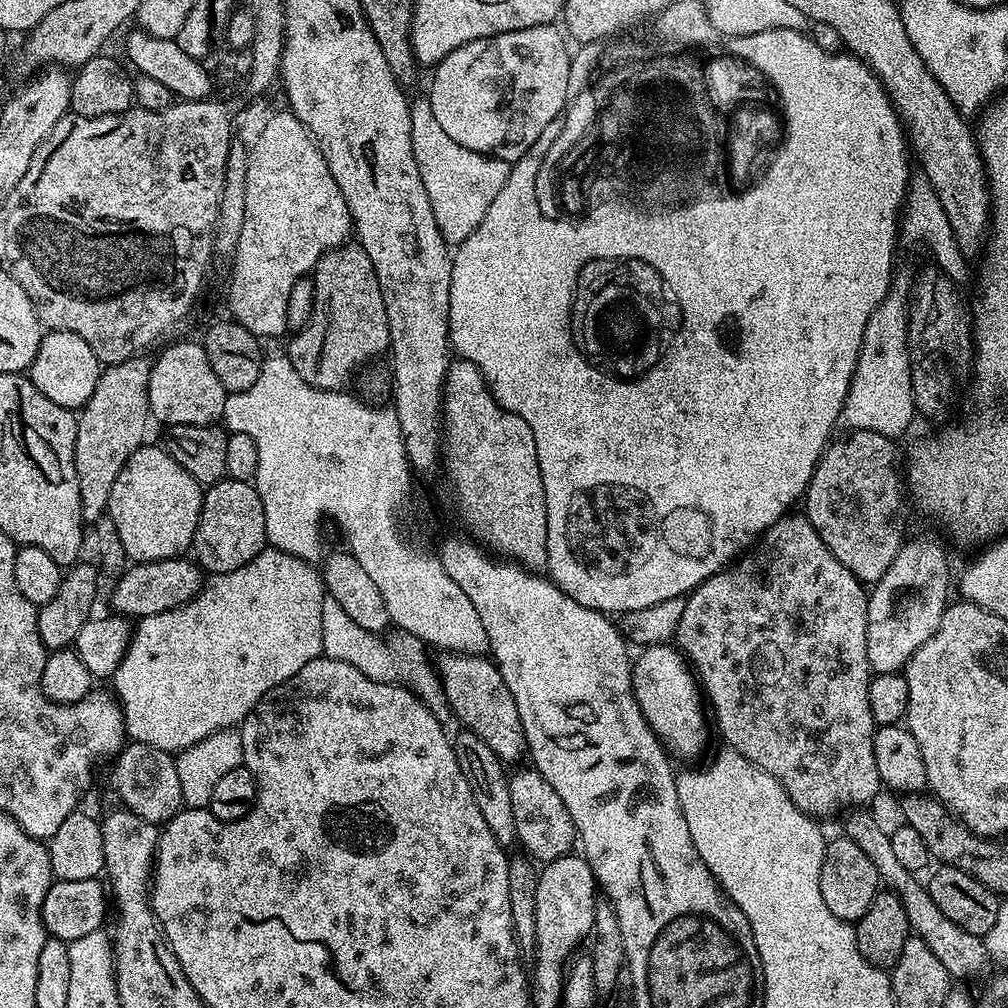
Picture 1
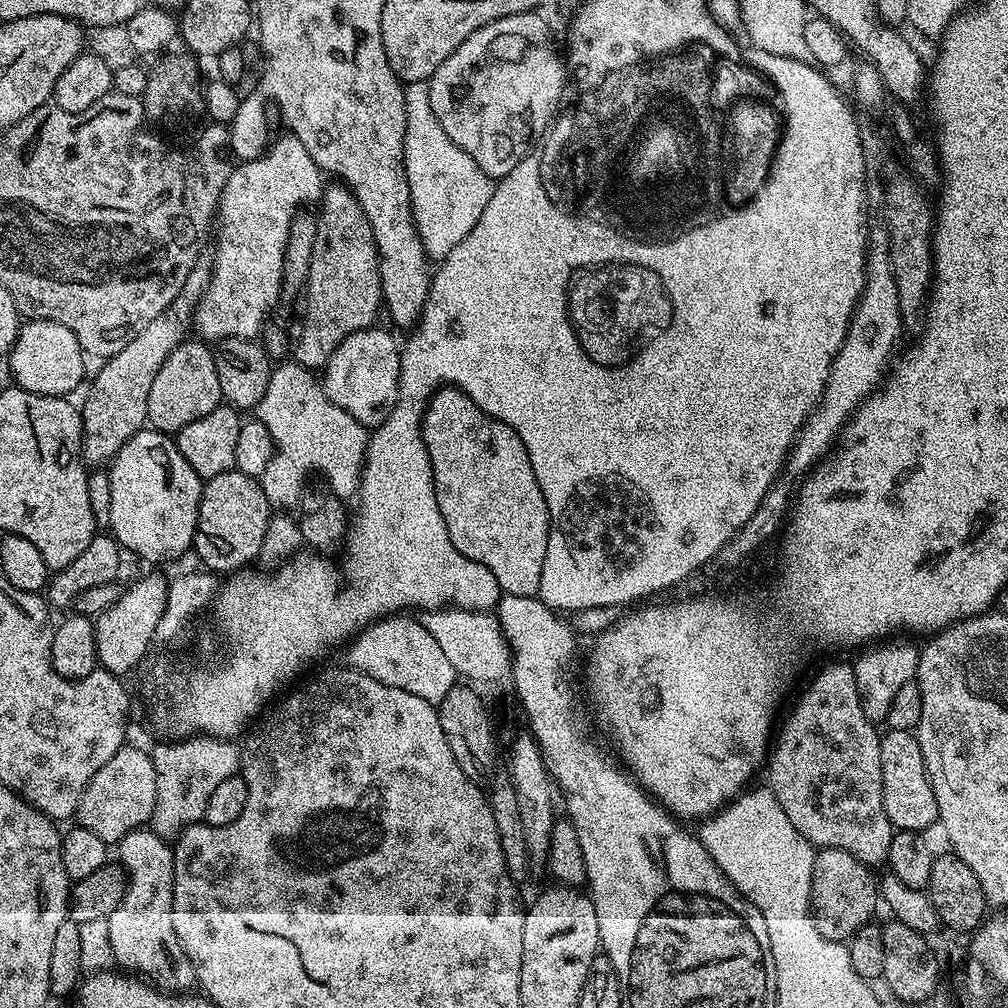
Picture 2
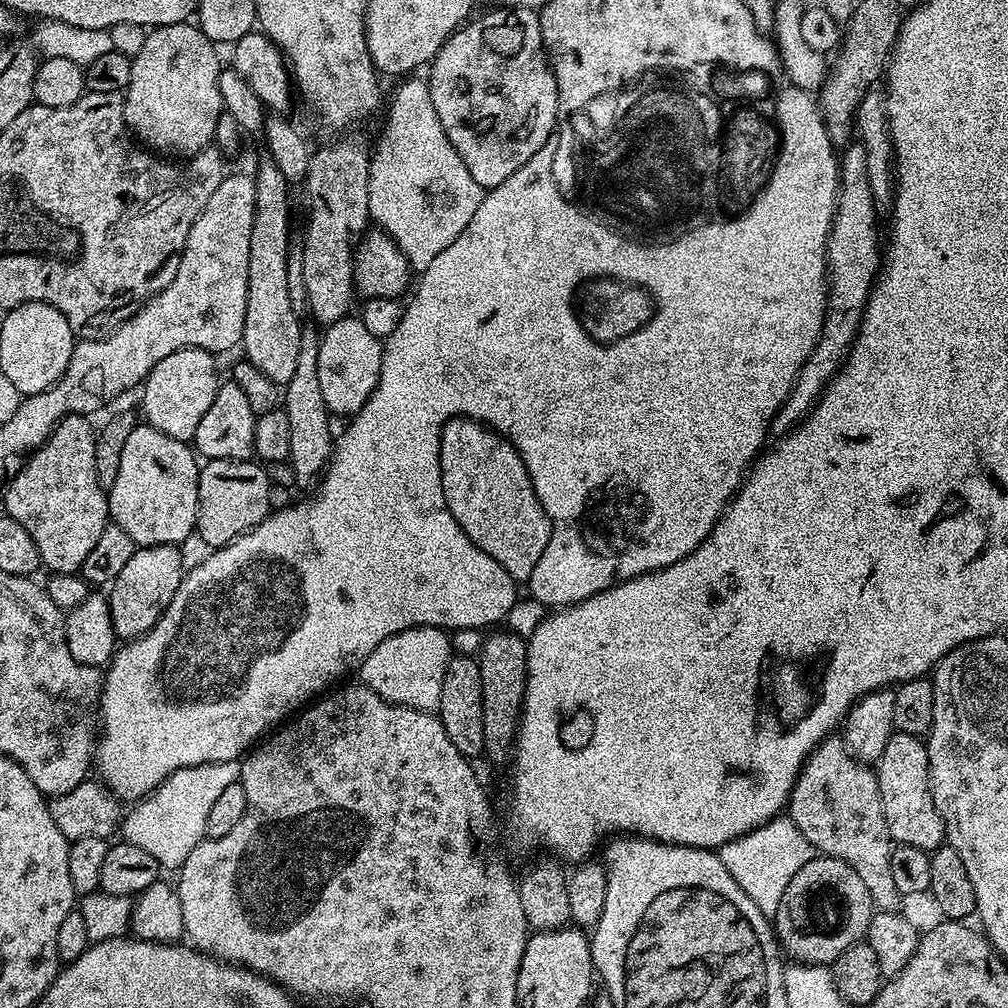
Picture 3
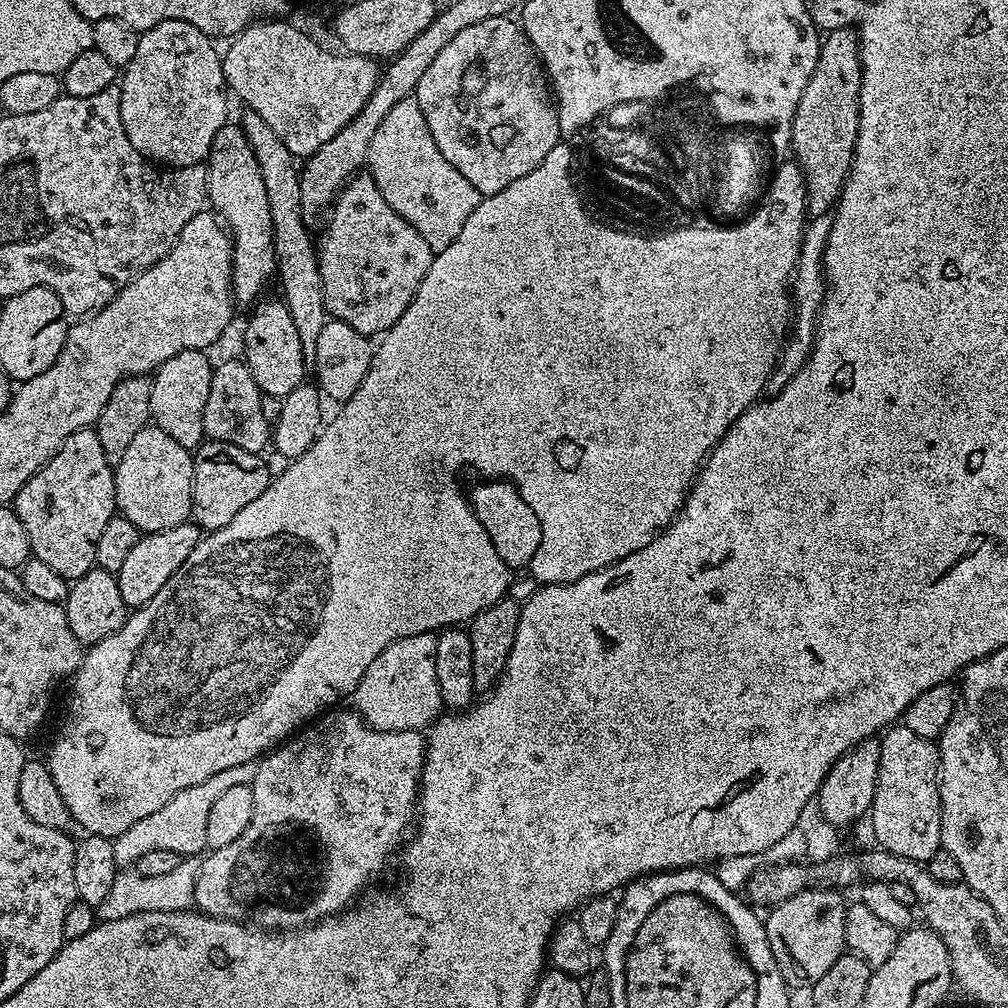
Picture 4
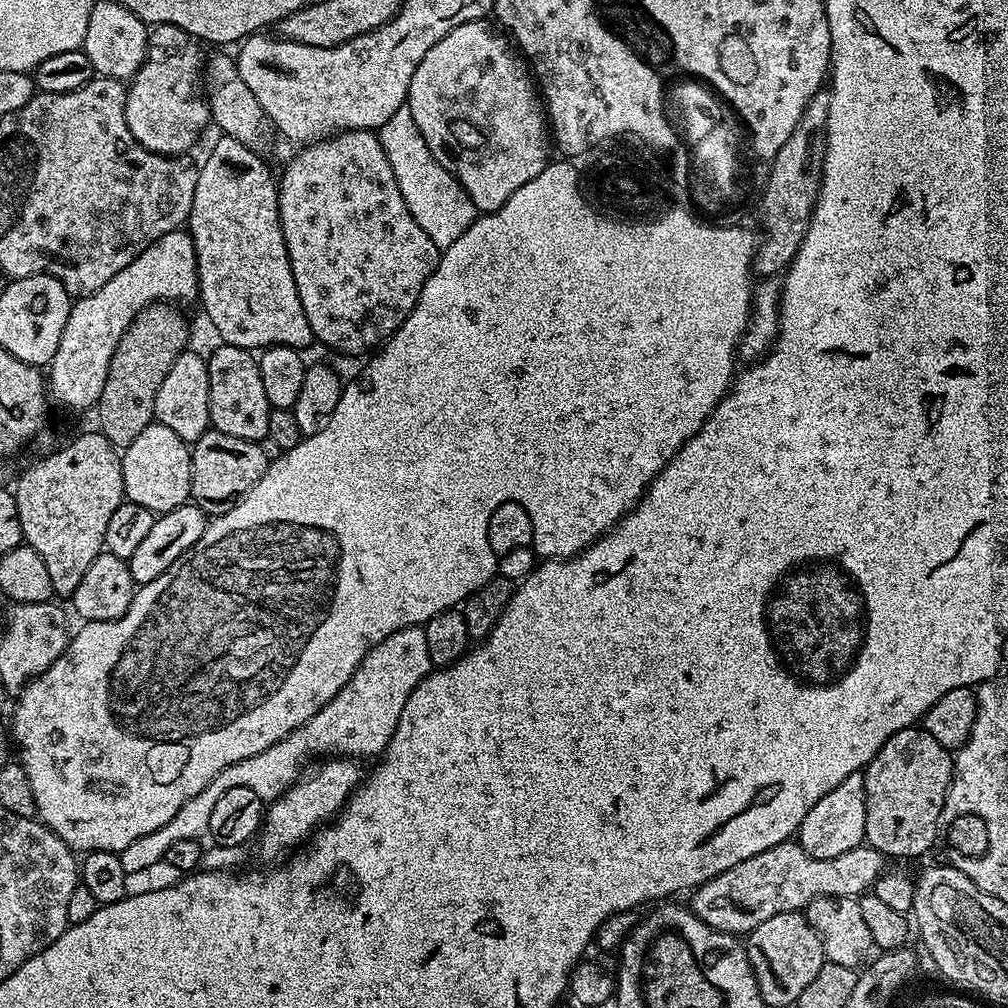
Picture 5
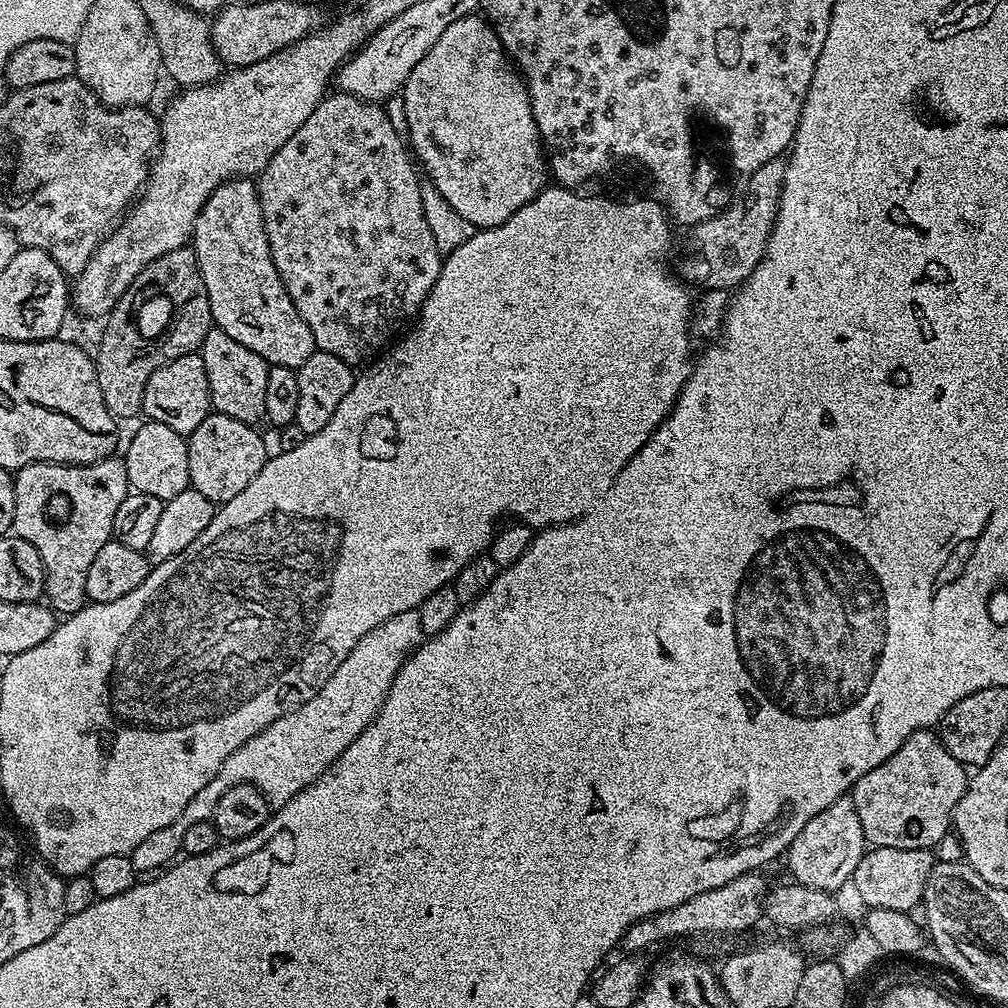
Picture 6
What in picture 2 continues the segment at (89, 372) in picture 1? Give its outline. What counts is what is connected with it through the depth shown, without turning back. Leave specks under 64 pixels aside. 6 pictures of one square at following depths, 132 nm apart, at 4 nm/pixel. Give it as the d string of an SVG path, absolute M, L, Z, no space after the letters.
M29 319L21 323L20 332L6 363L12 367L15 387L25 388L43 396L71 397L72 391L84 380L86 353L81 350L78 338L66 326L53 320Z

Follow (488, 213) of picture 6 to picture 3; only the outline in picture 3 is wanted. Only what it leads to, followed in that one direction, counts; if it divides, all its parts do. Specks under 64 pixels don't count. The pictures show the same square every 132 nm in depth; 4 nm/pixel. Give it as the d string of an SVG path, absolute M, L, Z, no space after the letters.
M497 7L495 11L485 16L477 15L457 28L432 59L427 69L429 72L426 72L430 98L434 98L434 110L438 110L446 138L450 138L454 150L458 150L458 158L466 162L466 170L470 170L474 182L486 190L506 182L514 170L530 162L530 158L534 158L534 154L538 154L538 150L553 139L556 115L562 112L556 76L544 51L539 15L533 10L521 8Z

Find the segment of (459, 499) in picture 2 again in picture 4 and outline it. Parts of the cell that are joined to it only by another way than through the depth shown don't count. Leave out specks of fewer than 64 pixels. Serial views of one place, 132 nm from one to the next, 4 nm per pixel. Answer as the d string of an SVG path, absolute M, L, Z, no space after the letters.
M485 479L484 484L476 484L470 488L470 503L478 522L490 534L490 542L494 542L494 550L498 550L498 558L508 564L509 569L516 570L531 565L534 550L538 550L538 542L542 542L542 526L538 522L538 514L518 494L515 484L507 480Z

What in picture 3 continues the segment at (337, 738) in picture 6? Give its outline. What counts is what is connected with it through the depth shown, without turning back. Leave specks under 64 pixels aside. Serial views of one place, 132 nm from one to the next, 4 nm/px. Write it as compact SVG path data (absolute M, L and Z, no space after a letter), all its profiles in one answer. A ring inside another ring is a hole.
M418 626L402 630L374 646L371 654L360 664L358 680L391 704L436 710L442 698L442 678L446 678L446 666L453 655L452 641L445 629ZM231 760L174 770L150 795L135 801L129 807L132 809L123 813L123 839L146 850L159 862L161 869L179 870L186 858L190 858L190 850L194 850L194 846L206 839L204 831L210 809L226 790L226 786L239 781L240 766L240 760Z

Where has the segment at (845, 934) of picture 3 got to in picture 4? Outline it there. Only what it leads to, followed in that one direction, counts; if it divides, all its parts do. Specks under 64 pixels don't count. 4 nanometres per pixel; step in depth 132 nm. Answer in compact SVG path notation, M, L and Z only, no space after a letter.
M813 886L786 898L780 904L771 909L769 916L763 917L766 938L770 942L770 954L774 954L774 962L778 962L778 970L782 978L790 986L805 984L811 986L838 962L838 958L845 955L846 945L844 942L844 913L846 900L843 900L837 889L827 886Z

